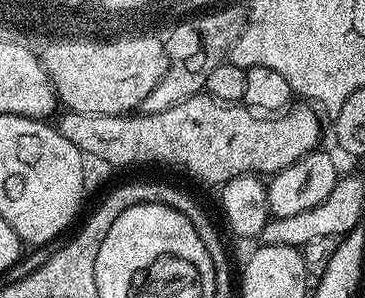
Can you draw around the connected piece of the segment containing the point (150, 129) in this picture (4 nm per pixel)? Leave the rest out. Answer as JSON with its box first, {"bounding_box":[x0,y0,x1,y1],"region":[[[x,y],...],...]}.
{"bounding_box":[56,92,322,188],"region":[[[203,92],[193,94],[188,100],[177,102],[172,108],[155,114],[131,112],[123,116],[66,112],[56,122],[56,128],[64,140],[72,140],[72,144],[76,144],[76,148],[87,159],[99,158],[110,166],[142,166],[145,162],[163,162],[166,166],[179,166],[187,170],[196,181],[207,182],[218,188],[241,174],[273,176],[319,149],[318,141],[322,138],[322,126],[318,123],[319,111],[310,104],[298,105],[302,106],[291,105],[277,116],[255,116],[245,105],[219,102]]]}

